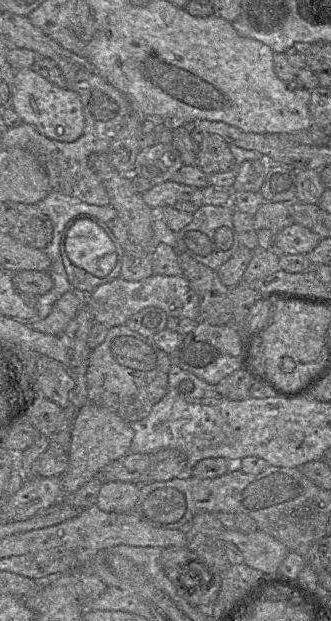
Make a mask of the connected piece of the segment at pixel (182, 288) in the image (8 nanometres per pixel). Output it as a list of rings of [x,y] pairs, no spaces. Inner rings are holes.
[[[153,274],[150,277],[147,277],[145,279],[139,280],[139,281],[129,281],[125,280],[122,277],[117,277],[115,279],[112,279],[111,281],[101,284],[98,287],[96,287],[90,294],[82,294],[82,295],[87,295],[85,296],[85,308],[89,312],[89,314],[92,316],[95,322],[99,322],[102,324],[105,324],[109,328],[114,327],[114,326],[119,326],[119,325],[124,325],[126,321],[135,313],[139,312],[140,310],[146,308],[146,307],[157,307],[161,308],[166,312],[168,316],[175,316],[175,317],[187,317],[193,320],[200,320],[200,301],[199,297],[196,294],[196,292],[192,289],[192,287],[189,284],[189,281],[187,278],[182,274],[182,275],[162,275],[162,274]]]

